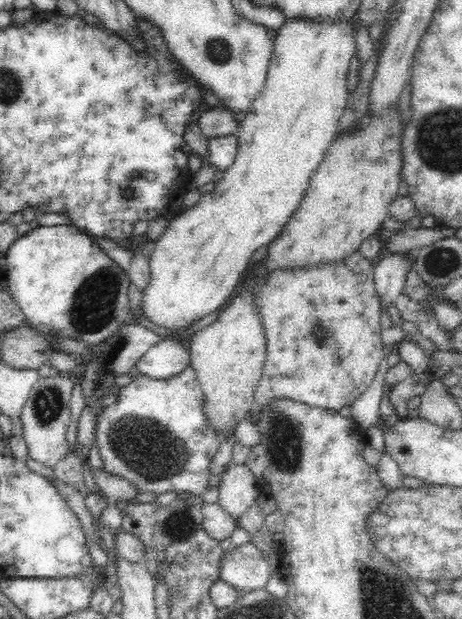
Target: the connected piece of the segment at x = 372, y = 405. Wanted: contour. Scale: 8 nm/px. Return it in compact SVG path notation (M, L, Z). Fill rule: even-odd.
M386 354L380 360L380 364L372 381L372 384L362 393L356 401L351 404L351 417L355 420L356 426L361 430L380 424L382 418L379 412L380 400L385 394L382 393L384 388L384 374L388 372L388 361Z

